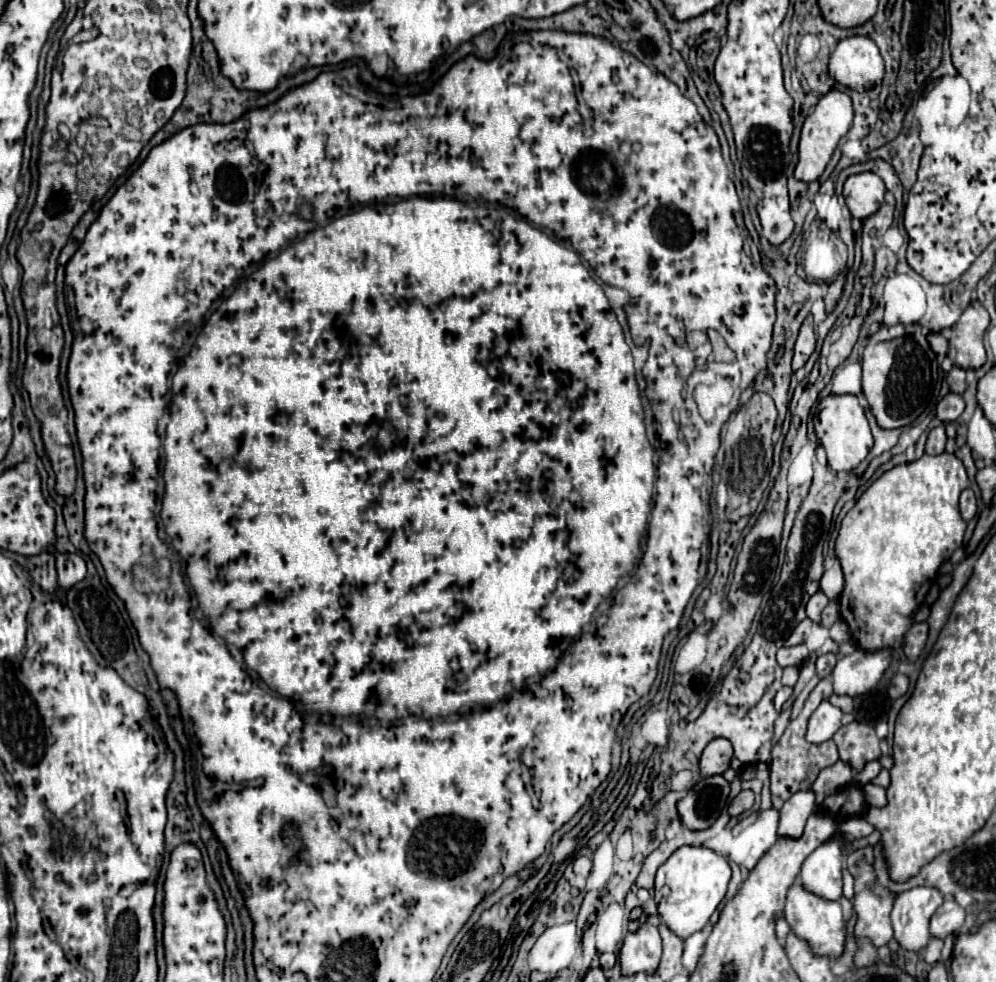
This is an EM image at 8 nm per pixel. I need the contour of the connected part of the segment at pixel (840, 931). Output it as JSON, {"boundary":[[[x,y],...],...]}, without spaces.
{"boundary":[[[795,882],[789,892],[787,892],[787,904],[785,904],[785,920],[791,926],[791,930],[807,940],[813,948],[815,954],[823,954],[823,956],[841,956],[843,946],[845,946],[845,924],[843,924],[843,914],[841,914],[841,906],[839,902],[833,900],[823,900],[821,896],[815,896],[813,892],[807,892],[803,888],[801,882]]]}

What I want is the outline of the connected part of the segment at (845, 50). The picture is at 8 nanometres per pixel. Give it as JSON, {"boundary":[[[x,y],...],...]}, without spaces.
{"boundary":[[[865,36],[841,40],[829,58],[829,74],[855,92],[879,86],[885,66],[877,44]]]}

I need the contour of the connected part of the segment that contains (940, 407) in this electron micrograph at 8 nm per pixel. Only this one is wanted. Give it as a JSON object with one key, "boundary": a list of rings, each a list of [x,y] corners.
{"boundary":[[[949,392],[939,404],[937,404],[937,418],[941,420],[941,422],[953,422],[953,420],[957,420],[959,416],[961,416],[961,412],[965,410],[965,402],[963,402],[963,398],[959,396],[959,394],[953,394],[953,392]]]}

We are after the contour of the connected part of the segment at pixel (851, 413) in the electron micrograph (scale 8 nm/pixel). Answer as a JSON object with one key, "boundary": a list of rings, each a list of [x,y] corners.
{"boundary":[[[829,394],[819,402],[819,418],[815,420],[815,434],[827,452],[827,464],[835,472],[851,472],[853,468],[857,468],[859,462],[865,460],[865,456],[869,454],[869,448],[873,446],[873,436],[865,412],[859,406],[857,398],[851,394],[845,396]]]}

